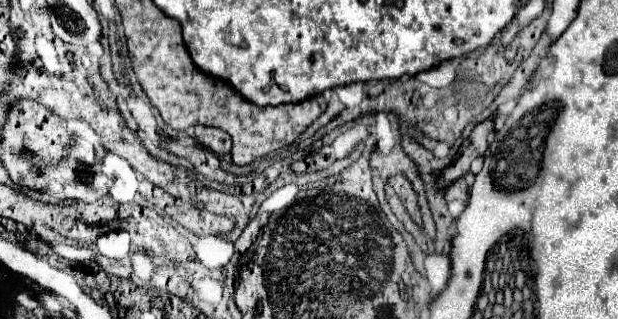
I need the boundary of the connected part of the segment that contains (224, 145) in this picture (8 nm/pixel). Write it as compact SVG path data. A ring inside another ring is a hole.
M198 125L194 131L194 139L202 145L208 147L216 153L230 153L232 149L232 139L228 133L224 133L222 129L216 127L208 127L208 125Z

